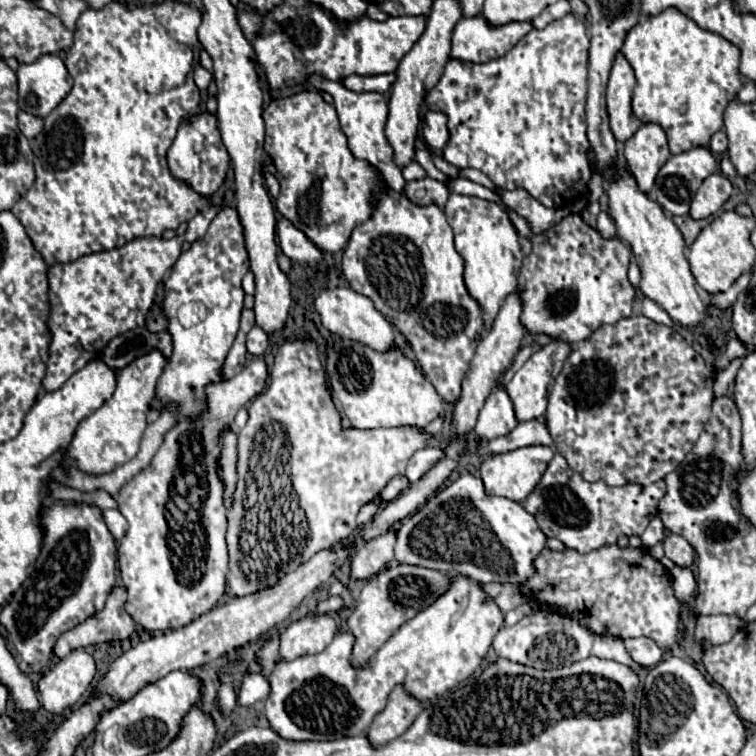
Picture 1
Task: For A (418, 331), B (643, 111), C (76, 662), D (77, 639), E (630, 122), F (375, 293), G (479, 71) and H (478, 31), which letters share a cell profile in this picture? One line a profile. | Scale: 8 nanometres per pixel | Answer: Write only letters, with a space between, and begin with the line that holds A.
A F
B
C
D
E
G
H

